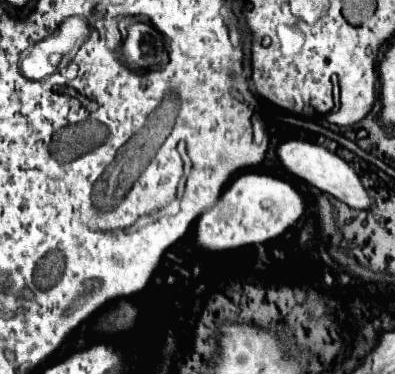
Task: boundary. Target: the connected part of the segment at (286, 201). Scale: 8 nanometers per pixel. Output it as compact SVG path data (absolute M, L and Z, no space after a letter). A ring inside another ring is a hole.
M244 172L230 184L230 190L220 196L220 202L204 216L200 216L196 226L196 240L200 248L214 254L240 246L262 244L292 228L304 216L304 212L306 198L292 184L268 174Z

